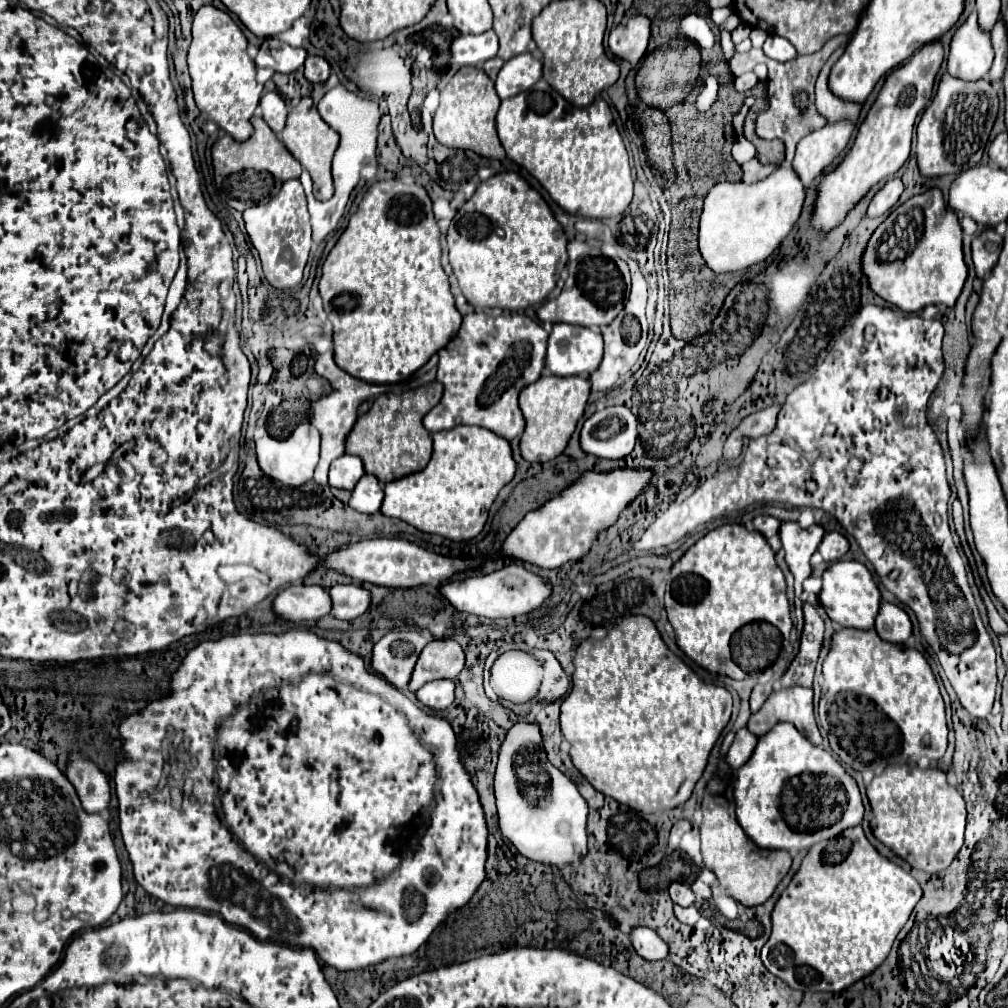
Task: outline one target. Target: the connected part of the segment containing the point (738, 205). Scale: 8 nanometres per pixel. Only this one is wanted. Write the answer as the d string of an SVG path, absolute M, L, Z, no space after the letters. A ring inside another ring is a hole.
M780 165L758 183L716 183L700 215L700 253L714 273L732 273L772 255L800 217L804 185L790 165Z

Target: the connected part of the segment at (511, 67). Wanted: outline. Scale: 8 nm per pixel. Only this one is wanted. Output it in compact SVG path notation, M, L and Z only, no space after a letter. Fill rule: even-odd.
M524 53L512 57L504 63L496 77L496 93L500 99L514 97L522 91L528 91L542 77L542 63L532 57L532 53Z

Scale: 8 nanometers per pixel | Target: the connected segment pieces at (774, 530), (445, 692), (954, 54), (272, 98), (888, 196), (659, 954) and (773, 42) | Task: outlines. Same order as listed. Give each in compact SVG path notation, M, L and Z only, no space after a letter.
M758 515L754 519L754 529L760 531L766 539L778 535L778 529L780 529L780 521L776 517L770 517L770 515Z
M436 679L436 681L422 685L416 691L416 697L422 705L442 711L454 701L454 687L456 687L456 683L452 679Z
M972 11L950 41L948 73L966 81L976 81L988 73L992 59L994 49L990 45L990 35L978 25L978 13Z
M270 91L264 93L260 99L260 109L262 109L262 117L268 125L286 125L286 103L280 97L280 93Z
M900 177L890 179L890 181L872 197L872 201L870 201L870 205L868 205L868 217L880 217L880 215L884 215L888 209L892 209L892 207L896 205L898 197L902 195L902 189L904 189L904 185L902 185Z
M634 927L630 931L630 941L636 953L648 961L658 961L668 957L668 945L650 927Z
M768 35L762 49L766 57L776 61L790 61L796 57L796 49L784 37L778 37L778 35Z

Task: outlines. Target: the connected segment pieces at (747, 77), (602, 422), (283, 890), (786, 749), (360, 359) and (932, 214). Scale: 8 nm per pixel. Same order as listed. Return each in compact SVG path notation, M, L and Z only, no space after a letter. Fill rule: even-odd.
M744 73L744 75L740 75L740 77L734 79L734 89L740 91L740 93L744 93L744 91L752 89L756 83L758 83L758 79L756 79L754 73Z
M612 405L586 419L580 431L580 445L586 453L604 459L626 457L638 439L638 421L624 405Z
M290 629L284 633L224 635L218 641L202 641L190 649L178 669L170 675L168 693L156 701L150 701L142 713L124 715L118 725L118 733L124 741L122 759L116 763L114 781L120 809L120 831L128 857L134 865L136 881L152 897L158 897L172 907L214 911L228 923L248 929L262 941L312 949L326 965L338 971L366 969L390 957L412 955L422 943L426 943L432 931L452 911L464 907L486 879L486 815L478 791L472 785L470 771L464 765L452 725L444 717L418 713L414 703L410 703L400 691L394 691L392 685L382 681L382 693L390 693L390 697L394 697L394 705L400 707L394 709L394 705L384 697L362 689L360 683L364 681L370 685L370 681L382 679L366 671L364 659L358 653L352 653L338 641L322 639L306 629ZM406 709L410 709L410 717L404 715ZM152 789L154 805L162 805L162 813L154 813L152 801L148 799L152 797ZM214 799L220 801L220 811L216 809Z
M776 725L770 733L758 739L758 745L746 765L734 771L734 799L736 799L736 817L744 833L762 849L786 849L800 851L808 849L814 843L836 837L838 833L860 825L864 815L864 805L856 781L844 771L844 767L824 749L812 745L806 737L794 729L794 725Z
M378 181L366 191L346 231L326 257L318 285L324 311L334 325L334 359L340 369L368 383L398 383L408 379L458 333L462 315L454 307L440 253L440 229L424 187Z
M932 187L896 207L870 237L862 269L868 275L872 291L906 313L916 313L926 305L938 303L952 307L964 287L968 267L962 253L960 221L946 205L942 191Z

